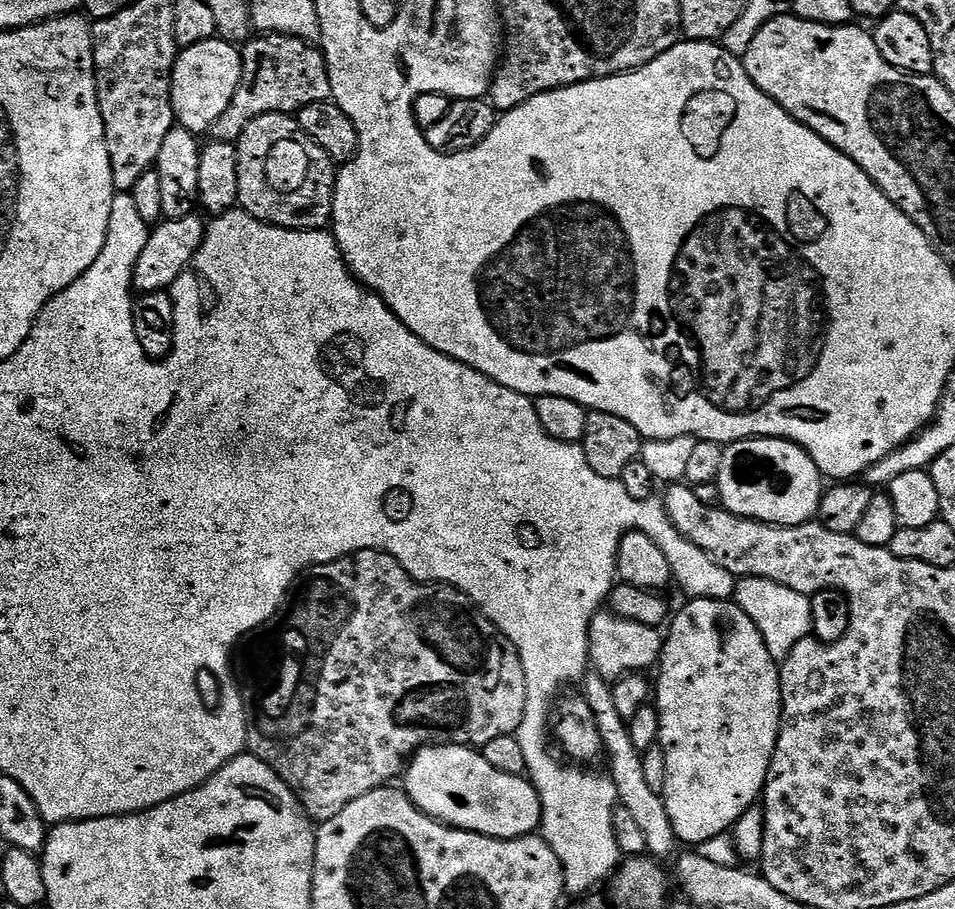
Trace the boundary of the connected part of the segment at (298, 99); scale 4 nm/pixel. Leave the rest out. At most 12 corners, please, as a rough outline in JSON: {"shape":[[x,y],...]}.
{"shape":[[260,34],[210,129],[236,144],[262,114],[296,114],[331,97],[315,43]]}

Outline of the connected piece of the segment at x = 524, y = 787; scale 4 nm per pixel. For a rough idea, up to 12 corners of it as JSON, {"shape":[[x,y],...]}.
{"shape":[[467,744],[409,759],[403,791],[449,828],[499,840],[539,829],[542,802]]}

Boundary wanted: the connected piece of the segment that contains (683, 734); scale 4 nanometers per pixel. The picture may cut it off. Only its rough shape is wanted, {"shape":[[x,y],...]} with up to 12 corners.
{"shape":[[732,600],[670,620],[654,680],[677,841],[761,799],[780,669]]}

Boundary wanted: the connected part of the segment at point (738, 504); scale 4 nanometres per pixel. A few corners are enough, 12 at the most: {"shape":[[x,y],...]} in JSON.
{"shape":[[797,444],[727,445],[720,503],[745,520],[809,523],[826,487]]}

